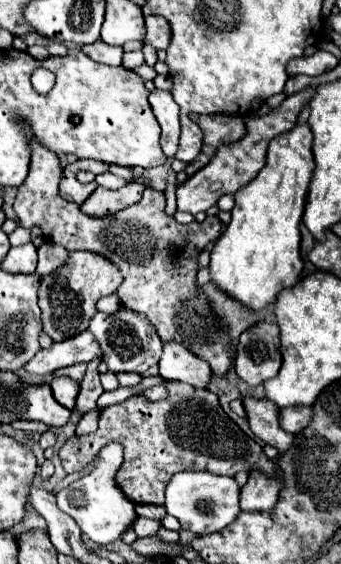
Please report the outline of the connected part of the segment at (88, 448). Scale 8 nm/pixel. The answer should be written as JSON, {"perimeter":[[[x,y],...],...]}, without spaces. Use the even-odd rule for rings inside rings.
{"perimeter":[[[176,380],[166,382],[166,390],[168,396],[158,402],[140,394],[122,404],[102,408],[96,432],[72,436],[60,448],[58,456],[66,474],[82,472],[108,442],[120,442],[124,446],[126,460],[116,474],[116,482],[136,504],[164,504],[164,490],[170,478],[184,470],[208,470],[220,476],[234,476],[240,470],[278,474],[276,464],[266,458],[262,446],[246,436],[220,408],[214,392],[192,388]]]}

